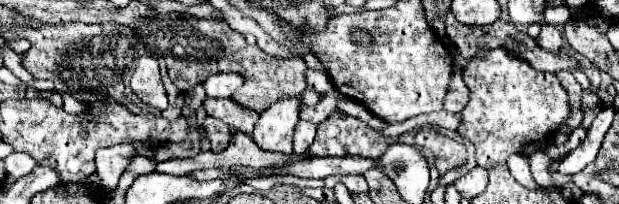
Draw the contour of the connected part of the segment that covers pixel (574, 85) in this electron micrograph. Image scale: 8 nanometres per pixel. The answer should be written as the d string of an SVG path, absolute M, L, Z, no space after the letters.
M568 70L556 72L556 78L560 80L562 88L568 92L568 100L572 104L572 116L558 128L558 132L570 134L582 122L582 94L584 94L584 90L582 90L582 86L574 80L574 76Z

